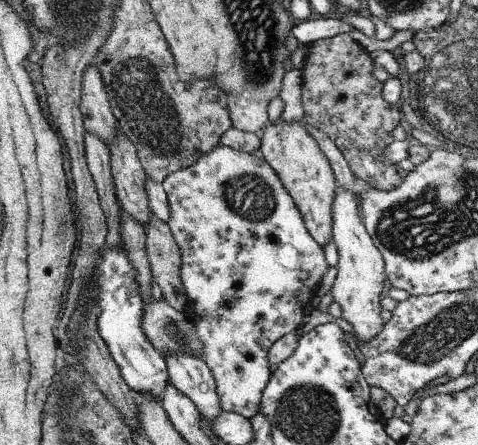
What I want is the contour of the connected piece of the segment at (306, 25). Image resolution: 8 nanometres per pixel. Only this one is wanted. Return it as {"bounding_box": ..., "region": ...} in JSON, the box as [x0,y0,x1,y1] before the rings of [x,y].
{"bounding_box":[292,18,354,46],"region":[[[316,18],[316,20],[305,20],[292,27],[292,34],[300,43],[310,46],[318,39],[324,40],[338,36],[339,34],[350,33],[354,27],[340,18]]]}

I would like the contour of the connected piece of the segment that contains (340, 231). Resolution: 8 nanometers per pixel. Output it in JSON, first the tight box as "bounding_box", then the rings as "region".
{"bounding_box":[331,189,387,343],"region":[[[348,189],[345,190],[345,192],[335,191],[332,207],[332,236],[338,247],[339,261],[336,266],[338,274],[331,290],[334,301],[341,306],[341,318],[352,326],[358,341],[369,343],[381,333],[385,326],[380,317],[380,300],[384,290],[384,280],[387,277],[385,262],[362,222],[358,195]]]}

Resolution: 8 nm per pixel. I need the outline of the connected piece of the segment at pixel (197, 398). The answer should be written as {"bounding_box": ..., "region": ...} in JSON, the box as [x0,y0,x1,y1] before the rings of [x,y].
{"bounding_box":[165,352,222,424],"region":[[[182,352],[171,353],[165,358],[169,382],[197,406],[201,418],[210,424],[222,412],[215,389],[215,378],[202,360]]]}

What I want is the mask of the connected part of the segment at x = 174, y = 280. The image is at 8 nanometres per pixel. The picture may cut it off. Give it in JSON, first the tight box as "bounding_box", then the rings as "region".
{"bounding_box":[146,214,189,312],"region":[[[151,214],[146,225],[146,252],[153,274],[153,282],[160,286],[163,298],[178,312],[188,310],[189,298],[180,276],[181,256],[178,243],[170,227]]]}

